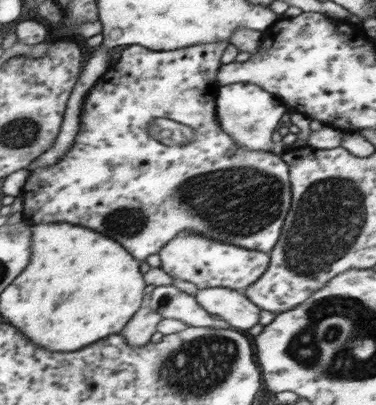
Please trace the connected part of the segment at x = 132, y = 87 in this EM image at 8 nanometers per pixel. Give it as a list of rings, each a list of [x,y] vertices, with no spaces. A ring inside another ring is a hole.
[[[223,40],[209,45],[197,45],[191,49],[175,49],[175,51],[153,51],[153,49],[145,49],[145,47],[137,47],[137,45],[125,49],[121,61],[117,65],[111,65],[109,71],[102,75],[102,78],[86,96],[80,115],[81,127],[74,146],[56,164],[29,171],[26,183],[20,193],[23,199],[23,218],[35,224],[65,222],[98,231],[107,237],[115,238],[115,241],[130,250],[139,260],[147,259],[149,255],[155,255],[155,253],[158,254],[176,235],[185,230],[205,234],[207,237],[231,245],[242,246],[243,249],[268,252],[277,241],[279,229],[281,229],[290,206],[288,167],[277,155],[273,155],[273,152],[236,147],[218,119],[217,99],[218,91],[222,87],[218,84],[218,71],[222,67],[223,52],[228,43],[230,41]],[[159,118],[167,118],[193,128],[196,131],[194,141],[189,145],[168,146],[158,139],[153,139],[149,136],[147,127],[152,121]]]

